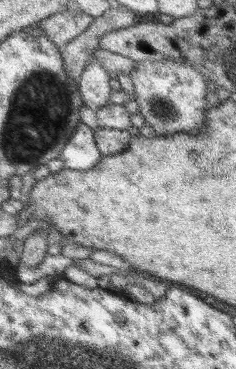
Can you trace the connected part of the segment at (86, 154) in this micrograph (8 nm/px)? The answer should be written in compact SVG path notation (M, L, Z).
M81 123L61 149L58 159L64 163L66 169L79 172L94 168L102 157L95 143L94 130Z

